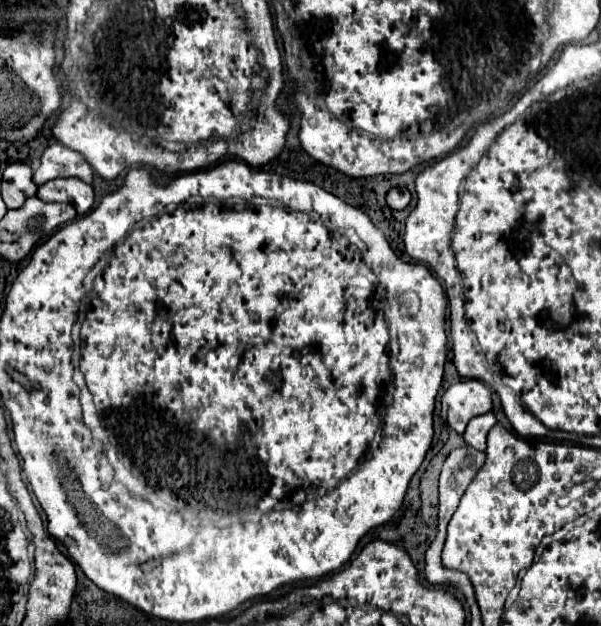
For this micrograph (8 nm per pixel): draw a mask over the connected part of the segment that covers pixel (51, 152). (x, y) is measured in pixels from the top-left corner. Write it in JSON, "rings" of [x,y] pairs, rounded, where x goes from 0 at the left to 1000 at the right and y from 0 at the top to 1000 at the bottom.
{"rings":[[[85,230],[68,249],[68,265],[55,275],[55,291],[68,297],[82,288],[111,284],[111,281],[128,281],[138,291],[151,294],[155,272],[131,243],[105,230]]]}

